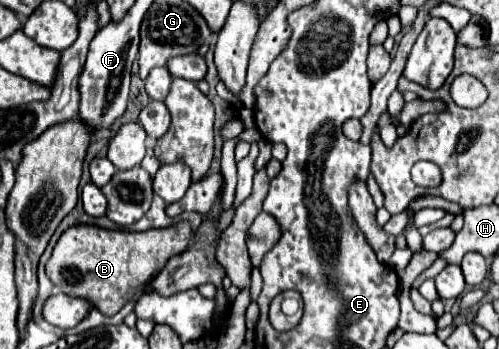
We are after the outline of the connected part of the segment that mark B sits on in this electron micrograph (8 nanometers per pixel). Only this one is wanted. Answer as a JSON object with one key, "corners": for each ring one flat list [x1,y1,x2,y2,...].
{"corners":[[189,222,147,232,119,232,81,224,81,228,67,228,61,234,49,258,47,276,65,294,87,298,105,316,113,316,163,270,171,256,187,250,191,236]]}

